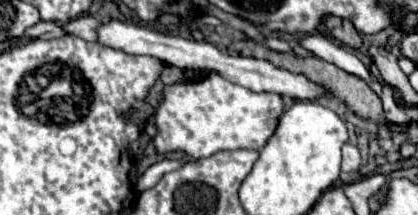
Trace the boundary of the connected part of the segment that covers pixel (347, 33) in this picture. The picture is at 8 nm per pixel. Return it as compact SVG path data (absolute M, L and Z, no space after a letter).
M324 16L324 26L330 30L330 34L340 40L342 44L350 46L350 48L358 48L362 44L362 38L358 34L358 30L354 28L354 24L350 20L340 20L336 16Z

